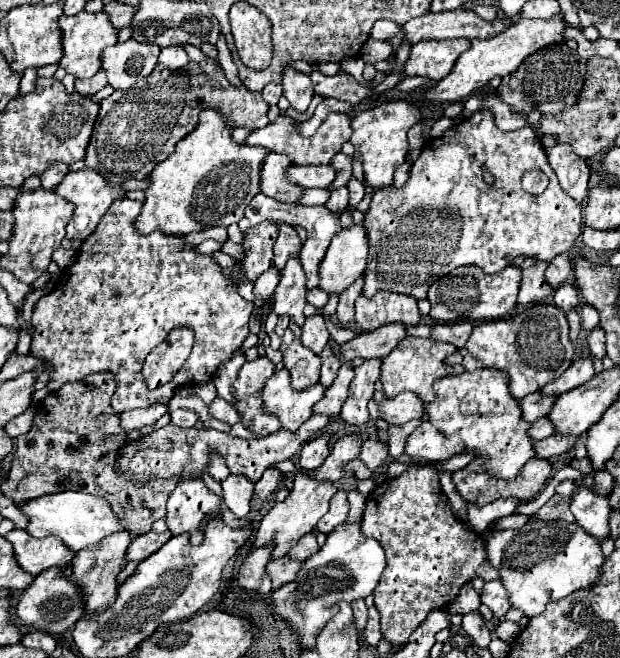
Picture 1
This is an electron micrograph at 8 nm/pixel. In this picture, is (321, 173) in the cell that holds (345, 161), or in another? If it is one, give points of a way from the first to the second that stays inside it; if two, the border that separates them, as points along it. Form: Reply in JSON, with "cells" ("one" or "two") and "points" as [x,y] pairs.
{"cells":"two","points":[[329,189],[329,187],[334,183],[334,180],[336,179],[336,169],[334,168],[334,166],[332,166],[331,163]]}

